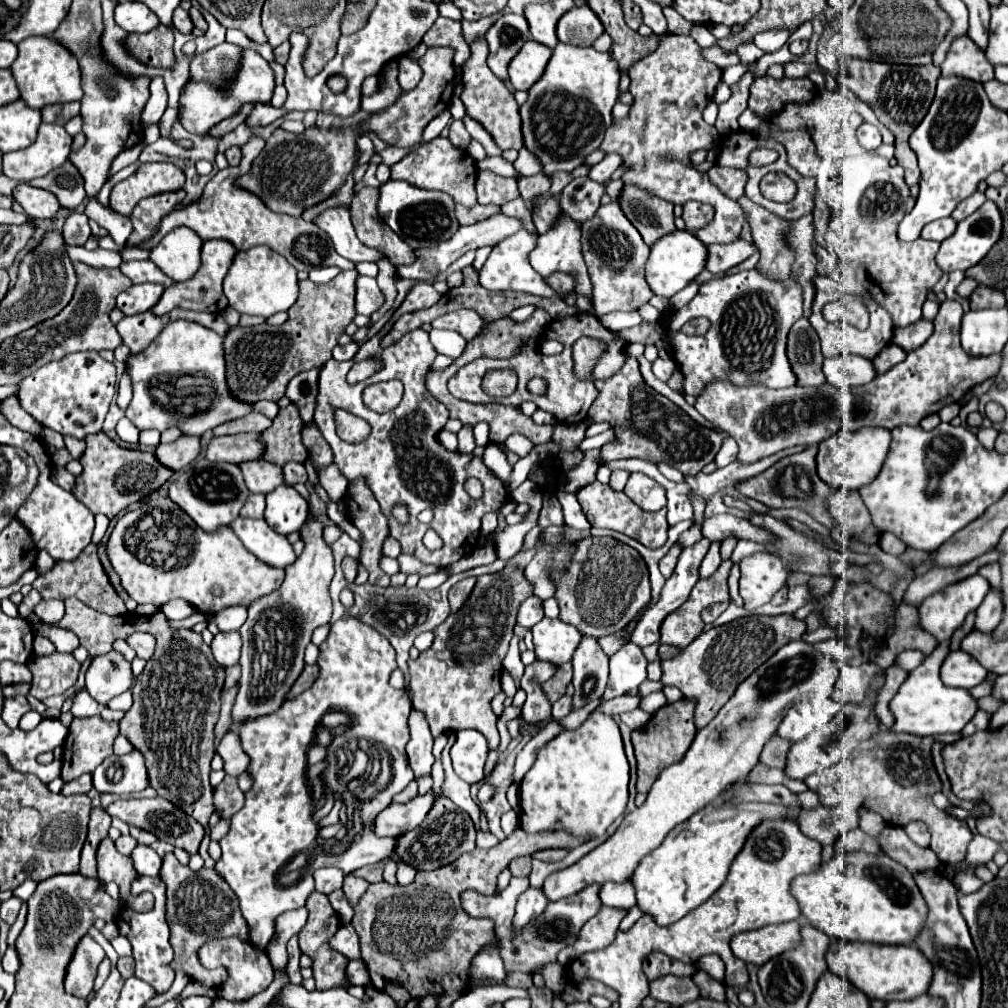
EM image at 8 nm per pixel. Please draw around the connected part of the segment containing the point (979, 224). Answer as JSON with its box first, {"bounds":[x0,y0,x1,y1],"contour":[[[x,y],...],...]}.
{"bounds":[936,201,1002,273],"contour":[[[986,201],[984,207],[980,207],[974,215],[970,215],[968,219],[960,221],[954,235],[950,235],[950,239],[942,241],[940,245],[940,251],[936,255],[936,263],[938,267],[944,271],[944,273],[952,273],[956,269],[962,269],[966,271],[968,267],[976,265],[988,251],[990,247],[998,241],[1000,237],[1000,231],[1002,231],[1002,217],[1000,217],[1000,211],[998,207],[992,203],[992,201]]]}

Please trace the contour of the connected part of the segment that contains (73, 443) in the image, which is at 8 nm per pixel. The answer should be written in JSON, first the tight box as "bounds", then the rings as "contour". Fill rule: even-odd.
{"bounds":[66,437,86,459],"contour":[[[66,437],[66,449],[70,451],[72,459],[80,459],[82,457],[82,451],[86,449],[86,443],[84,441],[78,441],[78,439],[72,439],[72,437]]]}

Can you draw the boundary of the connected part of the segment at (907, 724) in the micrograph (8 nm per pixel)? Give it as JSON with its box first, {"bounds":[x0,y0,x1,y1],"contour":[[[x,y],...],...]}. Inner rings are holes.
{"bounds":[890,639,978,735],"contour":[[[950,639],[946,643],[940,643],[932,655],[926,657],[922,665],[918,665],[914,671],[908,673],[906,683],[898,689],[894,699],[890,701],[890,711],[894,715],[894,731],[904,731],[912,735],[944,735],[944,733],[958,733],[964,729],[964,725],[974,717],[978,711],[976,699],[970,697],[966,689],[952,689],[946,687],[940,679],[940,665],[944,657],[950,651]]]}

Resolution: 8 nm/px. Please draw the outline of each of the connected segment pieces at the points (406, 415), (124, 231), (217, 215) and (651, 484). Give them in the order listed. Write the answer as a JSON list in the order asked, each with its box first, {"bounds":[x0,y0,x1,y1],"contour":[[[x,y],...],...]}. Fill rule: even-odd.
[{"bounds":[314,329,508,565],"contour":[[[418,329],[406,333],[400,341],[394,345],[382,349],[380,347],[380,335],[370,337],[364,341],[358,349],[358,353],[350,361],[336,361],[330,359],[320,373],[320,395],[318,395],[318,405],[314,413],[314,423],[320,427],[324,439],[330,443],[334,451],[334,463],[340,467],[340,471],[346,475],[348,481],[356,477],[366,477],[376,501],[382,507],[382,513],[390,521],[390,535],[400,541],[402,551],[408,555],[414,555],[422,563],[432,563],[432,565],[450,565],[464,557],[468,551],[476,547],[476,539],[480,535],[480,519],[488,511],[500,509],[508,499],[506,499],[506,489],[504,483],[494,479],[488,471],[488,467],[482,463],[480,457],[470,457],[462,453],[450,453],[446,451],[440,441],[438,433],[448,421],[448,411],[442,403],[438,403],[426,389],[424,377],[430,371],[430,365],[436,357],[436,349],[428,339],[428,333]],[[376,357],[384,361],[384,367],[374,373],[370,379],[350,385],[346,381],[348,367],[352,363],[357,363],[363,358]],[[376,379],[398,379],[404,385],[404,397],[402,403],[388,411],[388,413],[374,413],[362,403],[362,391],[366,385],[376,383]],[[344,409],[350,411],[352,415],[368,421],[372,427],[370,437],[360,443],[348,443],[342,441],[336,435],[336,423],[334,423],[334,411]],[[476,477],[482,483],[482,497],[472,499],[464,483],[466,479]],[[404,505],[408,509],[408,521],[402,525],[396,521],[392,515],[392,507]],[[422,509],[432,509],[434,519],[428,525],[418,525],[416,515]],[[426,527],[436,529],[436,533],[442,537],[444,545],[438,551],[428,551],[422,543],[422,537],[426,533]]]},{"bounds":[84,199,132,247],"contour":[[[90,199],[90,203],[86,205],[84,213],[88,215],[88,219],[94,219],[100,227],[104,227],[112,235],[112,239],[116,241],[118,247],[126,245],[128,235],[132,233],[130,217],[114,213],[114,211],[110,211],[110,207],[102,207],[96,199]]]},{"bounds":[140,135,356,271],"contour":[[[254,135],[246,145],[242,145],[242,161],[238,167],[230,167],[224,171],[218,171],[208,185],[204,187],[204,193],[200,197],[200,201],[192,203],[190,207],[182,209],[182,211],[172,211],[170,215],[166,215],[156,231],[156,235],[152,239],[148,239],[146,243],[140,245],[140,249],[150,251],[152,247],[156,247],[160,243],[160,239],[170,233],[176,227],[190,227],[192,231],[198,233],[200,239],[208,241],[208,239],[224,239],[230,241],[238,251],[246,251],[250,247],[256,245],[266,245],[272,247],[272,251],[276,251],[278,255],[282,255],[296,271],[310,271],[314,267],[338,267],[342,271],[346,269],[356,269],[354,263],[350,263],[348,259],[342,259],[336,251],[334,245],[330,243],[330,237],[314,223],[304,221],[302,217],[290,217],[290,215],[282,215],[282,213],[274,213],[270,211],[256,195],[250,195],[248,191],[240,189],[234,185],[236,177],[240,177],[244,171],[250,169],[254,157],[258,157],[258,153],[264,149],[264,137]]]},{"bounds":[624,473,666,511],"contour":[[[632,473],[624,493],[642,509],[642,511],[658,511],[666,507],[666,491],[654,479],[644,473]]]}]

